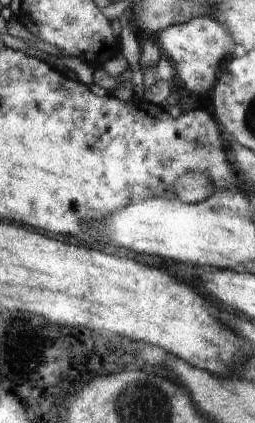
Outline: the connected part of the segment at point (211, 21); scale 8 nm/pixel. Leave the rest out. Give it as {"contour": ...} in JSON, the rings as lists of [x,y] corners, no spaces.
{"contour":[[[213,16],[195,17],[183,24],[176,24],[162,30],[154,37],[162,55],[165,56],[183,80],[183,84],[195,94],[211,93],[213,86],[229,58],[233,56],[236,42],[223,23]]]}

